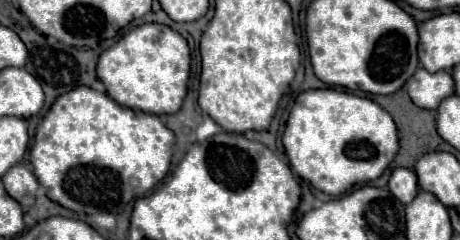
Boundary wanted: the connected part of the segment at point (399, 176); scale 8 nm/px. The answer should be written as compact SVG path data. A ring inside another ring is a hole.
M394 169L392 175L390 175L390 181L388 181L388 187L390 187L390 193L404 205L408 205L416 193L418 193L418 185L416 185L416 173L412 169Z

